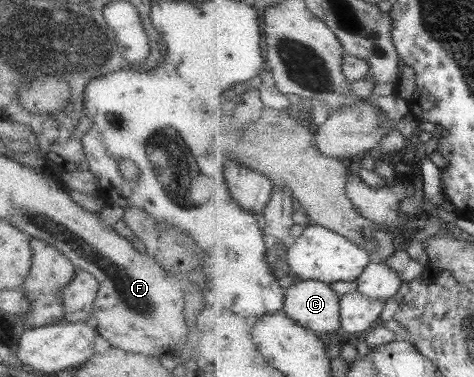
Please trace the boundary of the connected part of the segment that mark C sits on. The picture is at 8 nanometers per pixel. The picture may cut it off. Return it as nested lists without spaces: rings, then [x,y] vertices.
[[[302,280],[288,287],[283,311],[318,336],[330,335],[342,324],[340,297],[320,280]]]

